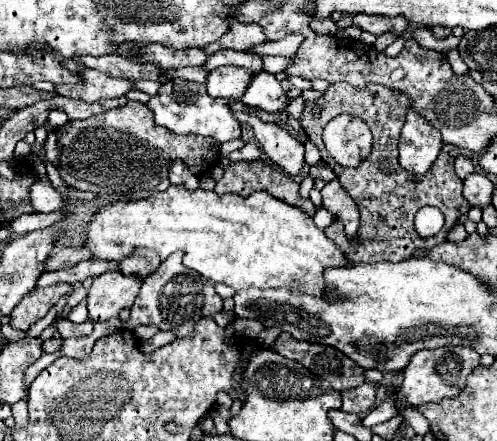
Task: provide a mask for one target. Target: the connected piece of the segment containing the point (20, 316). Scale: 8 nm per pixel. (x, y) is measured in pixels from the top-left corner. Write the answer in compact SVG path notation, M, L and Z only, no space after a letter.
M70 284L34 288L12 310L10 326L14 326L16 330L24 330L26 332L32 324L36 324L40 318L44 318L48 314L48 310L66 294L72 294L72 286Z

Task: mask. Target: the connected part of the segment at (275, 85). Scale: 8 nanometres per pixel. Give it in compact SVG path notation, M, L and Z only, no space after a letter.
M256 72L242 96L242 102L246 106L260 106L262 110L272 114L272 112L286 110L286 106L290 104L290 98L286 96L280 82L272 74Z

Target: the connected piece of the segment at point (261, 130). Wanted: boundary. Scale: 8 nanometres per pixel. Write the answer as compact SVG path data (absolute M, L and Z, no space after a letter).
M252 114L238 118L240 122L248 124L254 130L256 140L260 142L262 150L268 154L268 158L274 164L278 164L292 176L300 174L304 166L304 146L294 136L290 136L282 126L272 122L262 122Z

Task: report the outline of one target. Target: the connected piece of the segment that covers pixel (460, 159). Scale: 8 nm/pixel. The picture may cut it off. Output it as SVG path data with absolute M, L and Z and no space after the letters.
M458 154L456 156L456 174L464 180L468 174L472 174L474 172L474 164L472 164L472 160L470 158L466 158L466 156L462 156L462 154Z

